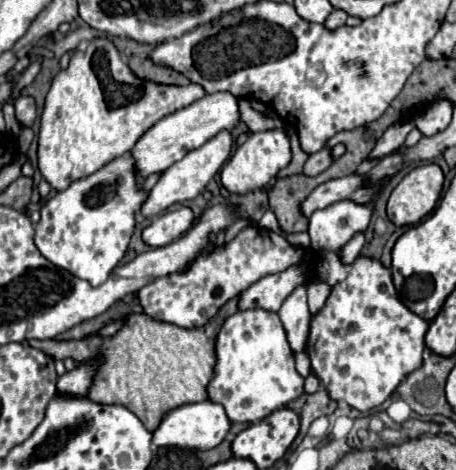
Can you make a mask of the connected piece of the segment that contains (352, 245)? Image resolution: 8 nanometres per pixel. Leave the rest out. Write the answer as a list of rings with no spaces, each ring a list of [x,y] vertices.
[[[357,232],[341,250],[339,250],[339,258],[343,260],[343,264],[353,264],[355,258],[359,256],[361,248],[363,248],[363,242],[365,242],[365,236],[361,232]]]

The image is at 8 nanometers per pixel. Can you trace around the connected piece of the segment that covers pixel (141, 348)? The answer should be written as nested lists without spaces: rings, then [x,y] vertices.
[[[223,306],[217,314],[217,318],[213,322],[209,322],[203,328],[195,328],[195,330],[185,330],[179,328],[175,324],[165,324],[165,322],[157,322],[147,314],[131,314],[127,318],[127,324],[113,336],[113,338],[87,338],[87,340],[31,340],[29,344],[33,348],[43,350],[47,356],[51,358],[73,358],[77,364],[83,360],[93,358],[95,354],[101,354],[105,358],[105,362],[101,364],[95,382],[89,390],[89,398],[97,404],[121,404],[125,408],[129,408],[143,424],[149,432],[155,432],[155,428],[161,424],[163,416],[167,416],[167,412],[171,412],[171,408],[179,408],[183,404],[191,404],[191,402],[203,402],[207,400],[207,384],[213,380],[215,372],[215,338],[219,334],[219,328],[223,326],[223,320],[229,316],[231,312]]]

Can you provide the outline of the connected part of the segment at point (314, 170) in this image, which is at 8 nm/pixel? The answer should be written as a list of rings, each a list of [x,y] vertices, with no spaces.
[[[321,148],[319,152],[311,154],[305,162],[305,168],[303,168],[303,174],[305,176],[317,176],[321,174],[323,170],[327,170],[329,166],[333,164],[333,156],[331,156],[331,148]]]

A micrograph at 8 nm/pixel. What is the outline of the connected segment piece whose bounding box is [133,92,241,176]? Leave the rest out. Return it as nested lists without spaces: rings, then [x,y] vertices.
[[[231,92],[207,94],[205,98],[181,108],[179,112],[165,116],[141,136],[141,140],[133,148],[133,158],[137,158],[137,170],[143,176],[149,176],[153,172],[163,172],[171,164],[179,162],[187,152],[203,146],[207,140],[217,136],[221,130],[233,130],[239,124],[239,120],[241,114],[237,96],[233,96]]]

